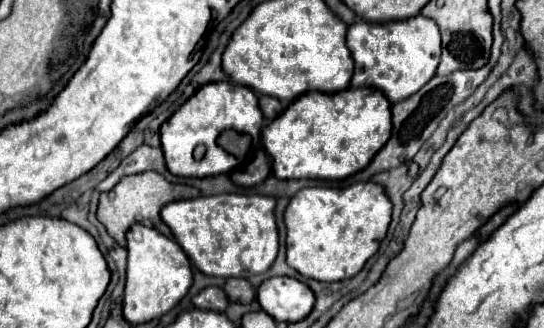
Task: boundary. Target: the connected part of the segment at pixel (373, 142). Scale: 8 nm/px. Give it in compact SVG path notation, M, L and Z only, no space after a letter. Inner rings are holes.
M350 87L334 95L310 91L262 129L262 145L276 179L346 179L372 161L390 129L390 101L378 89Z

